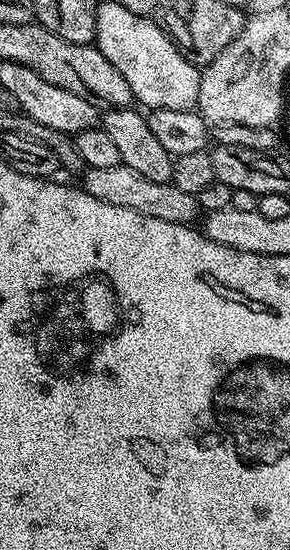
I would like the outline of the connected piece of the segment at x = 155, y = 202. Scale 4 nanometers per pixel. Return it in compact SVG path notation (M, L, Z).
M127 166L116 168L86 168L81 171L80 189L88 192L88 196L96 196L96 200L104 200L104 204L116 204L124 208L132 208L144 216L156 216L156 220L169 222L193 223L194 217L200 214L198 199L188 192L180 192L173 182L157 182L148 180L148 176L140 176L140 172Z

